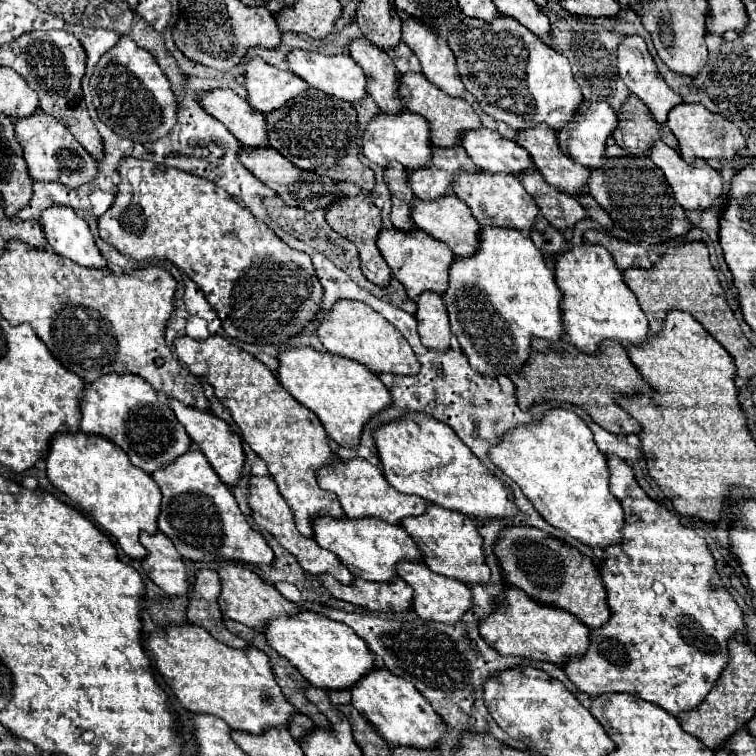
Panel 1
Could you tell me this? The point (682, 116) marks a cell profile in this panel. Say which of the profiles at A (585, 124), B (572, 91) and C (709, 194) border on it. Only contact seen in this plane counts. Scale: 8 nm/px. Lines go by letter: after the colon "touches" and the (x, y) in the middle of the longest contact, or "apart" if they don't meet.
A: apart
B: apart
C: touches (696, 161)

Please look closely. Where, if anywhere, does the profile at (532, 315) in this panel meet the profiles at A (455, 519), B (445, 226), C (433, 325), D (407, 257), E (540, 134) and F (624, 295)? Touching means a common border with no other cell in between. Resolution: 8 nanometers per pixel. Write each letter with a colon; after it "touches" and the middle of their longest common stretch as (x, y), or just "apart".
A: apart
B: touches (478, 247)
C: touches (447, 313)
D: touches (447, 276)
E: apart
F: touches (560, 302)

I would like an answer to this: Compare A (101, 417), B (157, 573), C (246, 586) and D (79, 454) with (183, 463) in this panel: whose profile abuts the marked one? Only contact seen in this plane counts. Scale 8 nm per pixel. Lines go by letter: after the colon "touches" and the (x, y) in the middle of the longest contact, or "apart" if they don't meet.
A: touches (174, 460)
B: touches (173, 545)
C: touches (233, 562)
D: touches (160, 503)

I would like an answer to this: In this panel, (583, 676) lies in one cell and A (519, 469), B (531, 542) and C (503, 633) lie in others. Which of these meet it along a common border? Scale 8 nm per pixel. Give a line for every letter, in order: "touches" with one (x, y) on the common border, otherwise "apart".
A: touches (619, 501)
B: touches (606, 600)
C: touches (581, 654)

